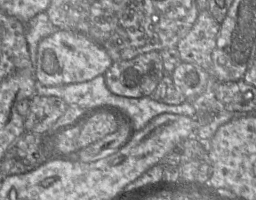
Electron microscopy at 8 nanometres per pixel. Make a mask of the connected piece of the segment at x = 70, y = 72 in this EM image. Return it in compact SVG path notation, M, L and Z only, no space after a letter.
M57 29L38 45L35 76L38 83L44 86L86 82L104 75L112 63L107 51L86 35Z

